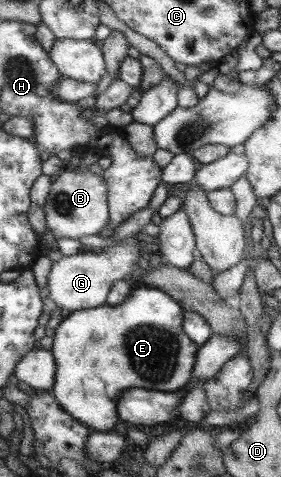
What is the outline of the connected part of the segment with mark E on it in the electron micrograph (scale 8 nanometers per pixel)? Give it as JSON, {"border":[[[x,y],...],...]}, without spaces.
{"border":[[[145,286],[131,290],[131,293],[125,297],[125,300],[118,305],[109,306],[103,304],[95,308],[74,310],[65,318],[62,318],[60,322],[57,328],[51,333],[52,345],[49,351],[55,362],[55,376],[50,391],[53,393],[53,400],[59,403],[59,407],[63,411],[67,411],[69,416],[93,431],[111,431],[118,418],[125,422],[131,422],[131,424],[138,424],[141,427],[161,424],[162,422],[171,420],[171,418],[177,418],[177,407],[181,403],[181,396],[176,390],[185,386],[187,382],[201,381],[201,379],[208,379],[213,376],[239,350],[239,343],[237,343],[237,339],[234,336],[220,336],[219,334],[212,334],[200,347],[193,344],[191,339],[183,333],[183,309],[178,301],[171,298],[167,293],[157,290],[157,288],[145,288]]]}

